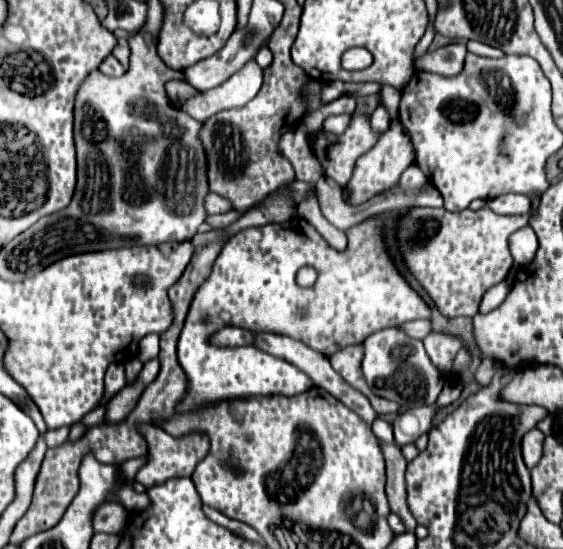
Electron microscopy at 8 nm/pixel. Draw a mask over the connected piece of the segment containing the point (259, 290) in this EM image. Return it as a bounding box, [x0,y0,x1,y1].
[176,217,430,411]

